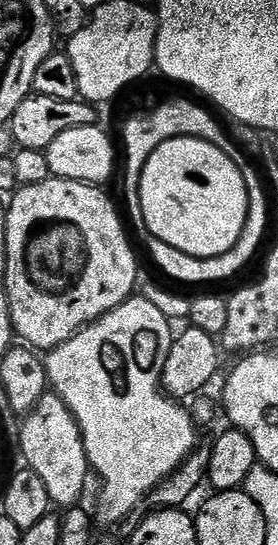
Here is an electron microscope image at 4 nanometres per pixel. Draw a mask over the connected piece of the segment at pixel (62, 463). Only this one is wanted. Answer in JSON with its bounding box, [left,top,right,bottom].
[17,394,89,505]

